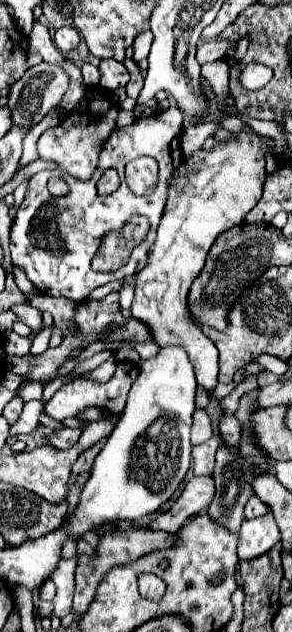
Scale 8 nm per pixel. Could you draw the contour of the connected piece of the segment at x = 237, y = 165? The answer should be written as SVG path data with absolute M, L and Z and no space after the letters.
M234 133L230 141L184 156L170 183L166 211L156 243L150 249L148 265L136 275L132 315L150 327L158 345L180 345L186 349L196 371L196 381L208 393L218 383L218 349L192 321L186 309L186 295L192 281L200 275L214 239L226 229L240 225L244 215L260 201L266 177L264 153L266 149L260 137Z

